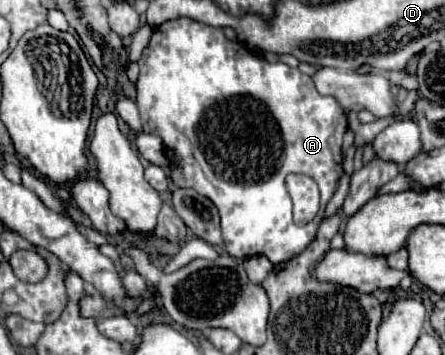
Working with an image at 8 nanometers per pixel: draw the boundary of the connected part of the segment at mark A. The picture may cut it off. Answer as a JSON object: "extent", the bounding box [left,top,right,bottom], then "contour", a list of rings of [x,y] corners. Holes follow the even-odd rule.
{"extent":[137,17,347,265],"contour":[[[179,17],[153,29],[151,41],[139,59],[137,107],[143,131],[159,135],[167,147],[173,185],[195,189],[217,205],[229,255],[237,259],[263,255],[277,265],[299,255],[315,239],[325,205],[337,191],[337,179],[343,173],[341,147],[347,131],[347,113],[331,95],[321,95],[309,75],[281,61],[269,63],[247,51],[241,43],[227,43],[221,29]],[[289,173],[309,175],[321,191],[321,215],[303,227],[293,223],[293,203],[285,187]]]}

